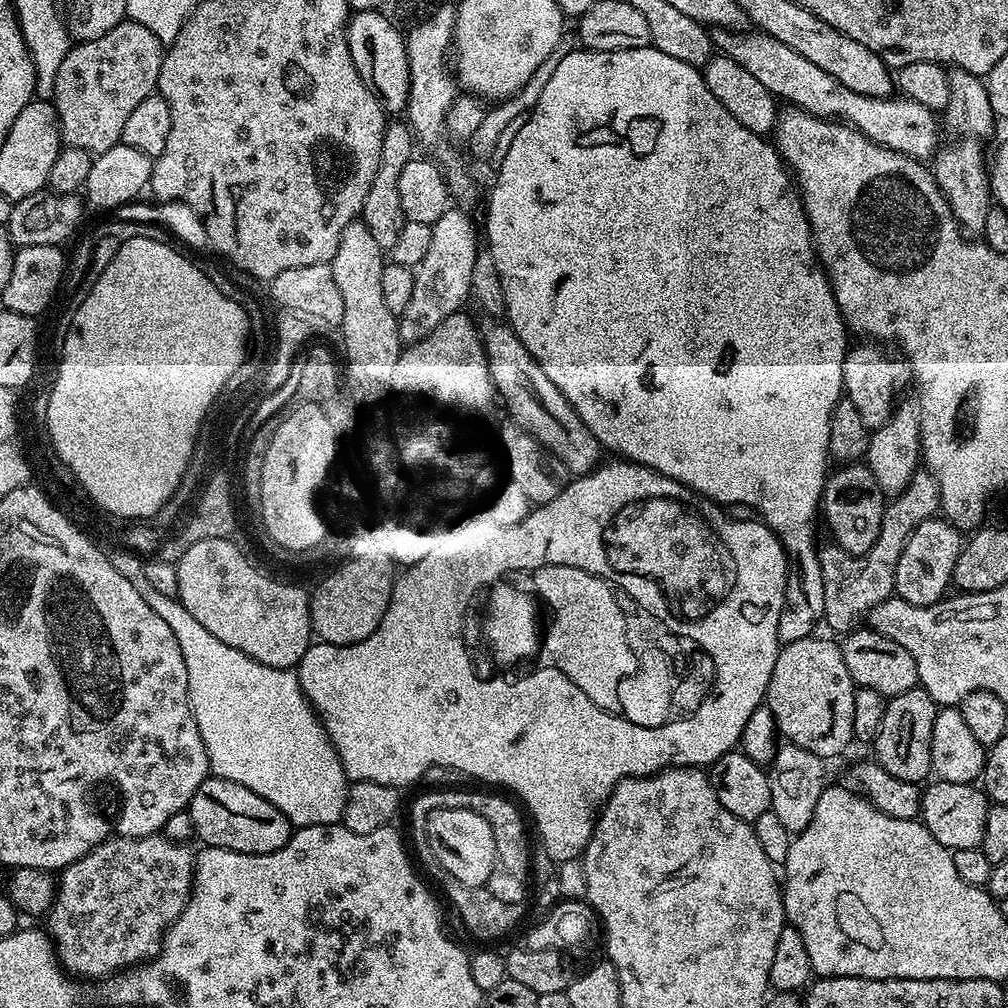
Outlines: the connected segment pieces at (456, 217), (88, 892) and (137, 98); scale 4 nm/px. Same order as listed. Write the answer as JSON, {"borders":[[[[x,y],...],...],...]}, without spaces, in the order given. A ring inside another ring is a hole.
{"borders":[[[[449,206],[442,214],[442,218],[438,218],[438,222],[431,225],[433,237],[430,240],[430,248],[420,264],[414,268],[414,294],[410,294],[410,303],[406,305],[406,310],[402,310],[402,314],[398,318],[400,338],[405,345],[414,344],[417,340],[424,338],[426,334],[430,334],[441,322],[450,318],[450,314],[461,311],[465,307],[464,299],[466,301],[469,299],[471,271],[474,270],[478,251],[478,244],[476,244],[478,224],[475,224],[462,209],[456,207],[460,206]]],[[[120,834],[66,865],[59,873],[56,897],[46,914],[46,931],[56,945],[60,967],[73,977],[85,976],[100,982],[159,954],[164,933],[182,914],[192,896],[194,852],[188,847],[187,843],[170,840],[163,834],[142,838]]],[[[127,18],[98,38],[73,43],[64,52],[52,91],[63,143],[93,154],[119,144],[126,117],[142,103],[142,98],[157,91],[165,51],[165,45],[146,26]]]]}

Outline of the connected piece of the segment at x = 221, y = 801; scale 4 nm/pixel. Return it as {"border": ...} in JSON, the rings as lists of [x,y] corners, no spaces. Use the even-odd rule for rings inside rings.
{"border":[[[209,775],[202,786],[198,786],[186,811],[192,819],[193,833],[201,836],[207,847],[225,848],[242,854],[270,854],[286,846],[294,831],[294,825],[282,810],[278,810],[278,806],[266,802],[266,798],[254,794],[254,790],[246,790],[246,786],[238,786],[238,782],[223,780],[221,776]]]}

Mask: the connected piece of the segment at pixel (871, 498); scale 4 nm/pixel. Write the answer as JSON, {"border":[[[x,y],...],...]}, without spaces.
{"border":[[[848,462],[831,473],[824,481],[822,516],[828,519],[835,547],[849,556],[861,556],[874,546],[882,530],[882,518],[886,507],[886,494],[878,486],[874,474],[864,462]]]}

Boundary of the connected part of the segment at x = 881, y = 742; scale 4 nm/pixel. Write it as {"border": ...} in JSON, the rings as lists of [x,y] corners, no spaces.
{"border":[[[915,687],[902,694],[891,697],[886,706],[886,714],[882,718],[882,726],[878,730],[874,747],[875,759],[894,778],[919,785],[920,780],[927,781],[932,772],[932,735],[934,734],[934,718],[938,705],[928,697],[925,688]]]}

